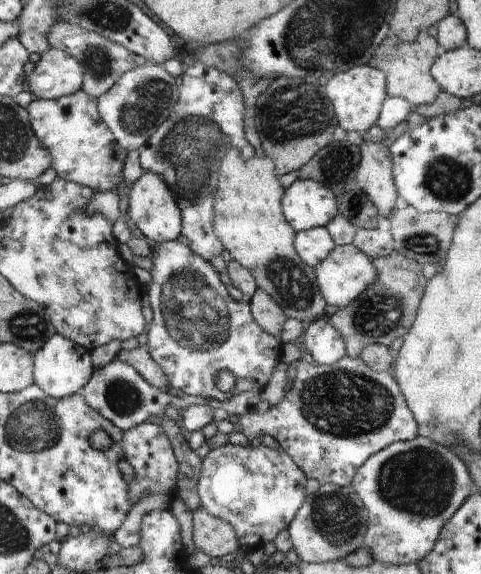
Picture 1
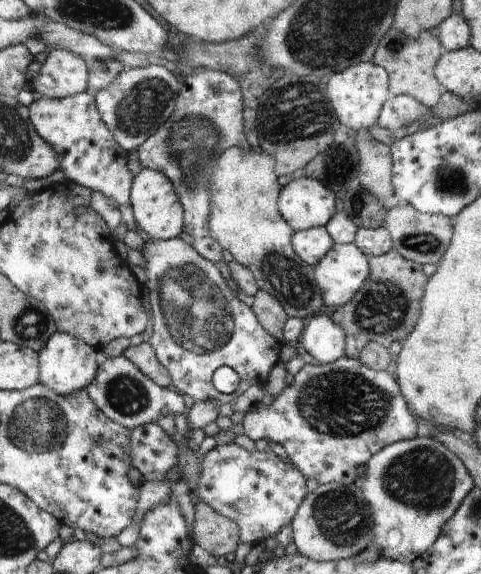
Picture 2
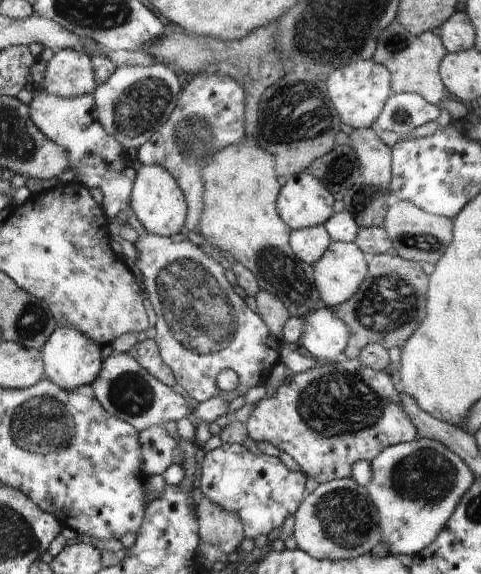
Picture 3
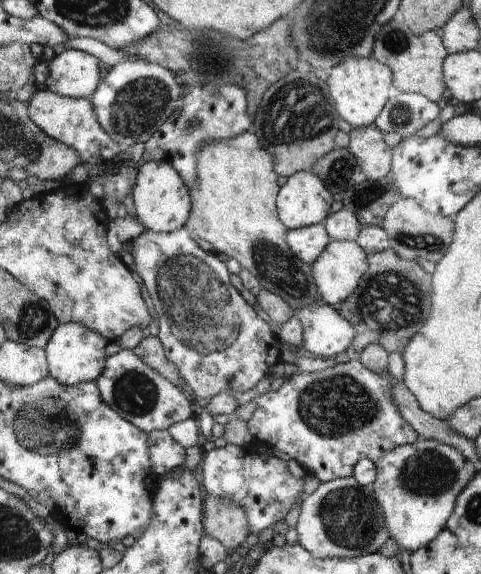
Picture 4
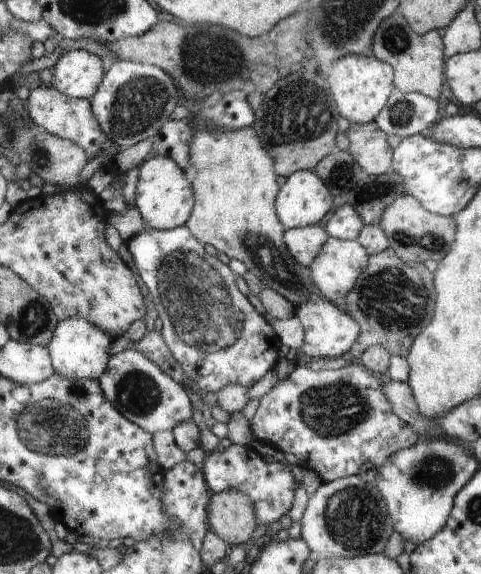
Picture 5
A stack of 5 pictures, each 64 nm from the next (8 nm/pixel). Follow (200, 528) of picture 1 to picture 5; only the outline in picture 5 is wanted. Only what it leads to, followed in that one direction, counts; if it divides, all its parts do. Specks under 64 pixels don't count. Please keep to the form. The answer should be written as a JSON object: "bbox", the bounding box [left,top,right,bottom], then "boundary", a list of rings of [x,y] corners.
{"bbox":[209,491,258,550],"boundary":[[[226,491],[212,494],[212,503],[209,504],[209,528],[229,544],[231,550],[246,544],[258,525],[253,500],[245,492]]]}

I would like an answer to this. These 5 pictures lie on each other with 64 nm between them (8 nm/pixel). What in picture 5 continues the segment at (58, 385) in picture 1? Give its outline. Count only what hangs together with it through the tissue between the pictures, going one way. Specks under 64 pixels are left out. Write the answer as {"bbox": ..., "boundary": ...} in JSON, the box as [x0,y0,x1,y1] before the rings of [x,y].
{"bbox":[49,317,114,379],"boundary":[[[76,317],[61,321],[49,344],[53,363],[61,375],[71,379],[100,379],[109,370],[114,337],[90,319]]]}

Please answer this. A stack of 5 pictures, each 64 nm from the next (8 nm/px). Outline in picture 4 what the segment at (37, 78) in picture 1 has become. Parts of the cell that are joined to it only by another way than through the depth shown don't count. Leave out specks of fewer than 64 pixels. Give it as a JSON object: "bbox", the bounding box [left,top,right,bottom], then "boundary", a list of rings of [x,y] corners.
{"bbox":[45,49,103,99],"boundary":[[[78,49],[64,50],[50,64],[50,76],[45,87],[65,97],[92,99],[103,81],[103,66],[100,59]]]}

